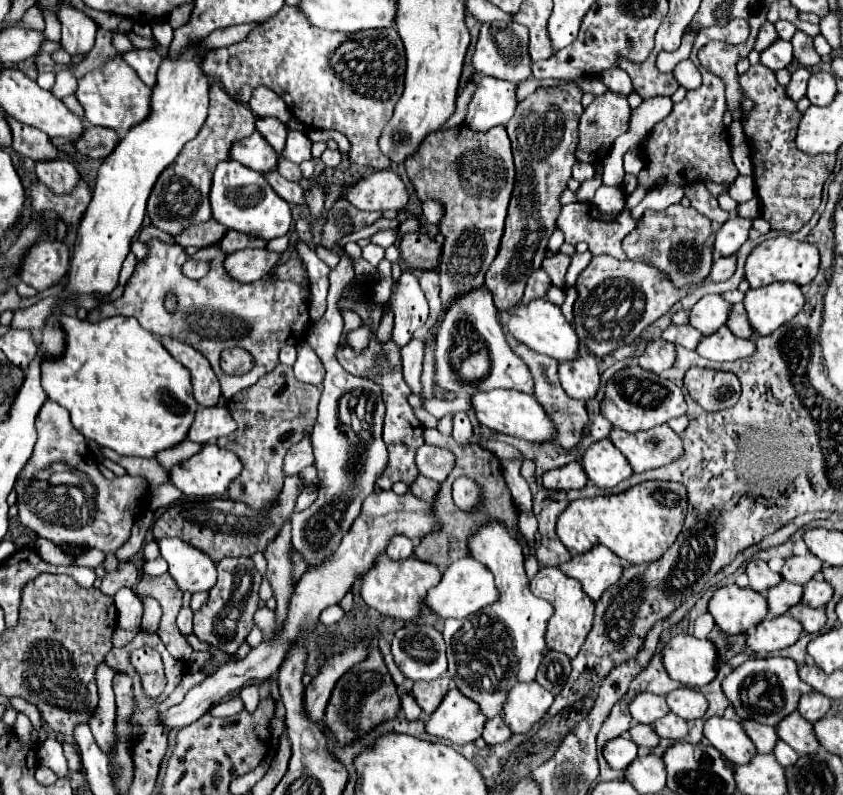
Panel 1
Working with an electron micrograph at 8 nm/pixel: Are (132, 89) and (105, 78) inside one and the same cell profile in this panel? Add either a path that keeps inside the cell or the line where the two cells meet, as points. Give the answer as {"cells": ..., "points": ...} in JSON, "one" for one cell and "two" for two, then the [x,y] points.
{"cells":"one","points":[[119,83]]}

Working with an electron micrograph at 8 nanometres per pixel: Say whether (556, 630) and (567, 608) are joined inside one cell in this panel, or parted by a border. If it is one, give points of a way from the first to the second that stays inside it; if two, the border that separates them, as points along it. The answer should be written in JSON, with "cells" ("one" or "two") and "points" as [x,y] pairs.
{"cells":"one","points":[[566,620]]}

